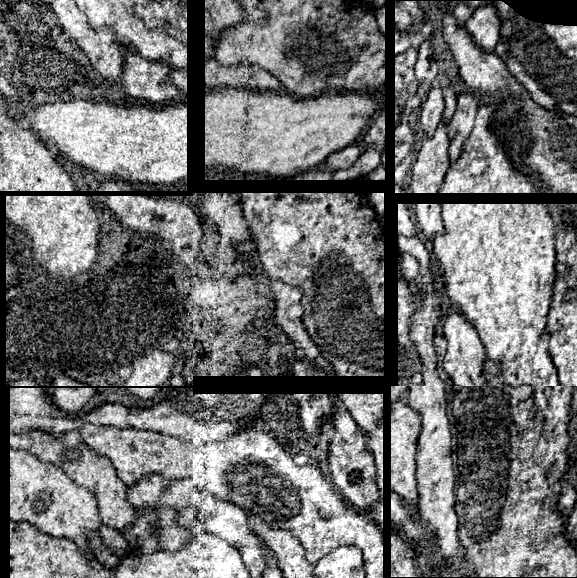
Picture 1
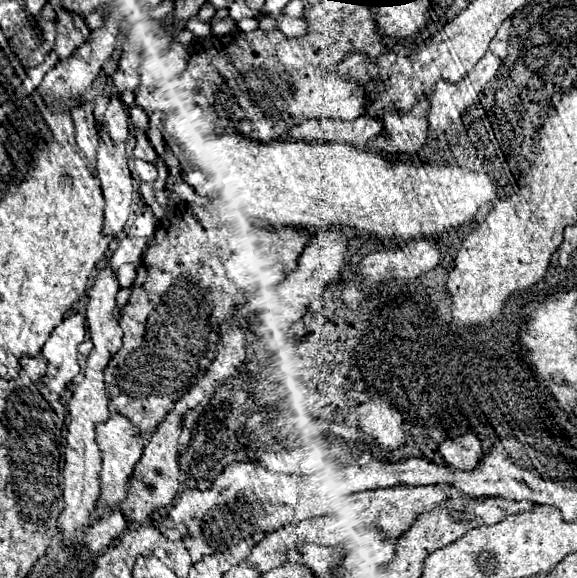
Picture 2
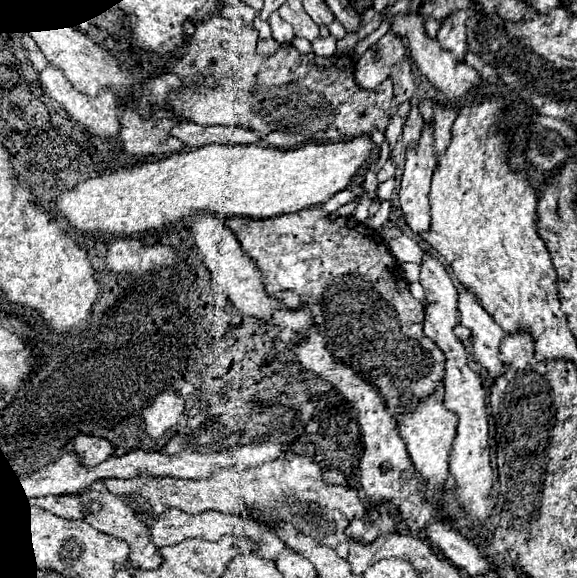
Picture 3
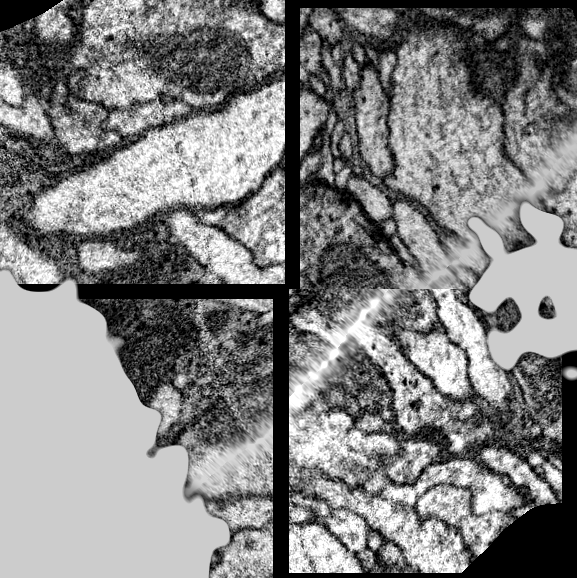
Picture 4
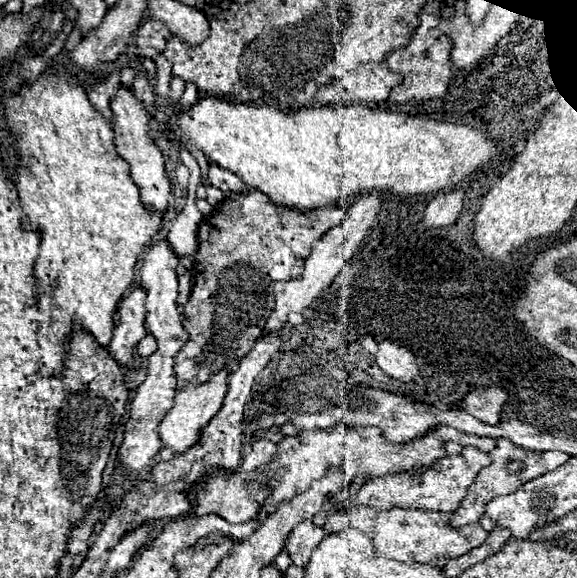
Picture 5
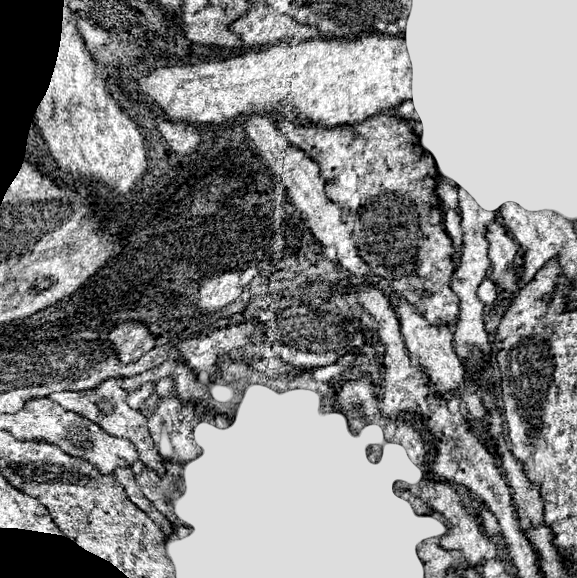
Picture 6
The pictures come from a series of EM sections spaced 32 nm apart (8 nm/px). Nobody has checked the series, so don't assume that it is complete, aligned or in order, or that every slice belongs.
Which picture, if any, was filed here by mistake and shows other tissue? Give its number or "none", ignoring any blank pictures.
none

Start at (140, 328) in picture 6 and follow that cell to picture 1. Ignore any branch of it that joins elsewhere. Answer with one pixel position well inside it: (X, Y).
(71, 394)

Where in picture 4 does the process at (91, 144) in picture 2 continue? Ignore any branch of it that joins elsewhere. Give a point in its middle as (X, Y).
(386, 61)

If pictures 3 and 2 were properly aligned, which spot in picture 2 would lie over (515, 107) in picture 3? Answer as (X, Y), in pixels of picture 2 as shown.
(9, 112)

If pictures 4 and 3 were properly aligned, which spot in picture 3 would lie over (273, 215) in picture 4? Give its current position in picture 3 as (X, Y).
(299, 242)

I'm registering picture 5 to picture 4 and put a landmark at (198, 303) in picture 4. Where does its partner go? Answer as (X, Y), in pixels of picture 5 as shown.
(343, 285)

